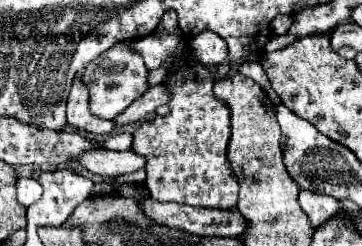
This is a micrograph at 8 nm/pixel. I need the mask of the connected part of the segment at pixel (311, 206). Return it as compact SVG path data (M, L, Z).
M299 190L299 204L303 208L303 212L309 216L313 226L319 226L321 222L343 214L341 204L335 198L317 194L317 192L307 192L307 190Z

